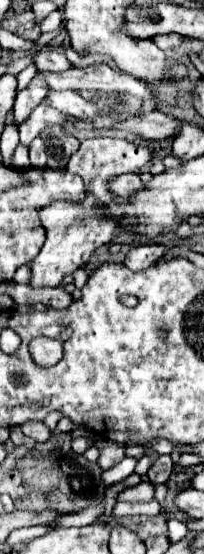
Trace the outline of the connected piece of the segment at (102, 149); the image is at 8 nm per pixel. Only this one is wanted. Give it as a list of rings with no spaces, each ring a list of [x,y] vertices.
[[[93,137],[81,141],[79,151],[75,151],[67,163],[67,171],[77,173],[85,185],[85,199],[77,205],[69,205],[69,201],[55,201],[41,211],[41,223],[47,231],[47,241],[41,253],[31,261],[31,285],[33,287],[55,287],[61,283],[63,275],[73,273],[77,267],[89,263],[93,251],[105,243],[109,243],[119,233],[119,221],[115,217],[105,217],[101,209],[115,199],[109,191],[109,183],[121,173],[137,173],[147,163],[151,163],[155,151],[145,145],[135,145],[127,139],[117,137]]]

